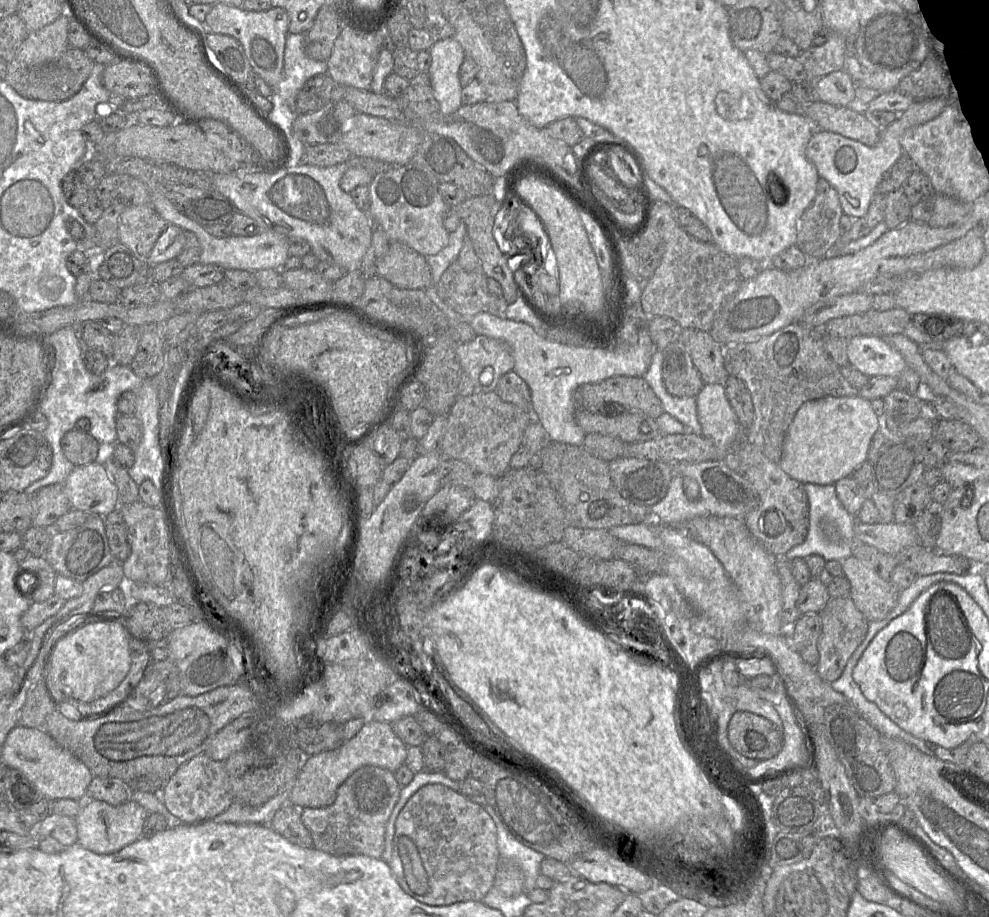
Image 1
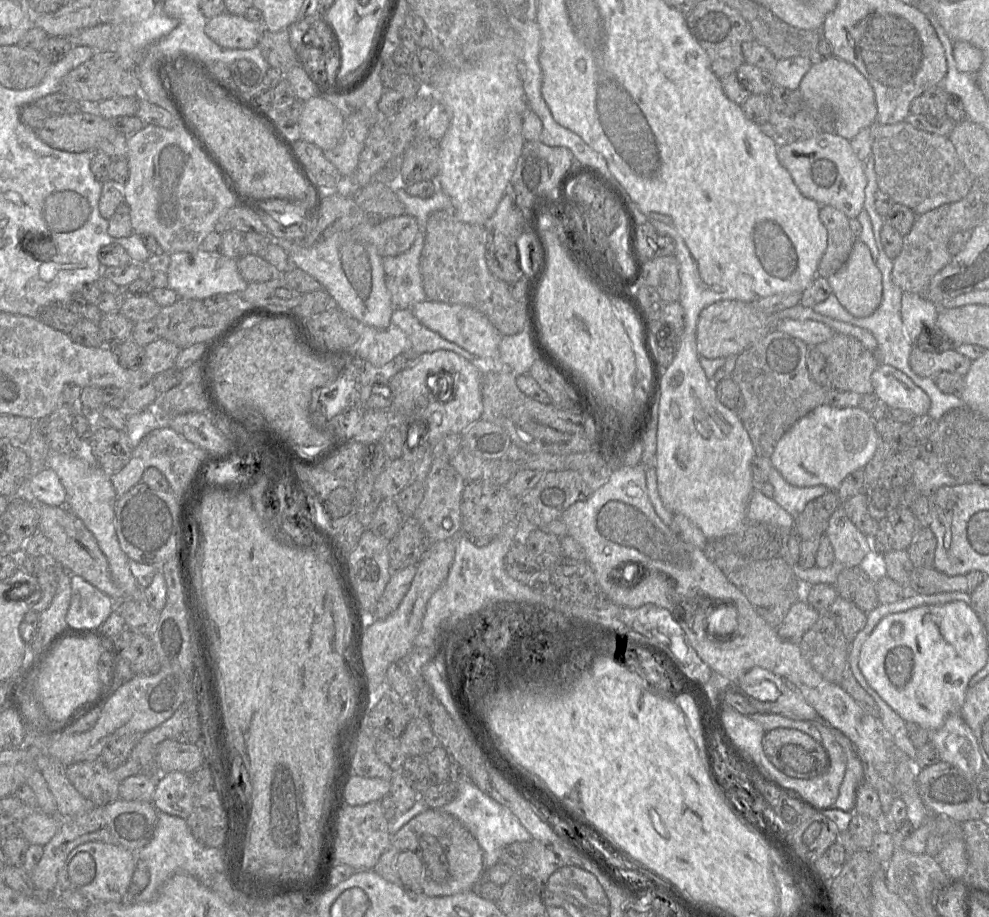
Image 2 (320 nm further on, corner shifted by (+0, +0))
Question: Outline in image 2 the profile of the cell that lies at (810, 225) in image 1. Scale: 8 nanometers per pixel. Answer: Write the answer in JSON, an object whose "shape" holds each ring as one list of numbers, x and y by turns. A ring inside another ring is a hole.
{"shape":[[821,206,820,220,827,229,827,247,818,265,818,275,827,279,848,260,857,238,853,235,849,218,832,206]]}

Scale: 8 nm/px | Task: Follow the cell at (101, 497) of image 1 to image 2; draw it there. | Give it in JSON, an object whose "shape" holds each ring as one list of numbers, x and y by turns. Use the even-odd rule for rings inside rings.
{"shape":[[45,468,25,483,20,495,29,496,34,502,48,506,65,506,66,492,57,475,51,468]]}

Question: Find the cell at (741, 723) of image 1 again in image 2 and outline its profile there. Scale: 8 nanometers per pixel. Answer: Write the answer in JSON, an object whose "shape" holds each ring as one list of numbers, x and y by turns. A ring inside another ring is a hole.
{"shape":[[772,729,765,733,761,744,766,757,774,765,774,767,791,778,812,779,814,777,824,774,828,770,829,757,825,747,823,746,823,742,817,742,811,736,797,729]]}

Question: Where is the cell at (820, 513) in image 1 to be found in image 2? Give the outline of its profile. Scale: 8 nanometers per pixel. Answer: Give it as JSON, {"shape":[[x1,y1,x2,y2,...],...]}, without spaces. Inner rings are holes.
{"shape":[[774,467,769,473,768,482,774,488,772,499,793,517,802,512,810,501,825,495,829,491,823,485,812,487,793,486,786,482]]}

